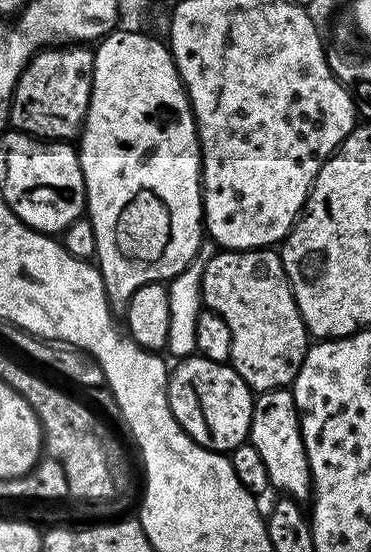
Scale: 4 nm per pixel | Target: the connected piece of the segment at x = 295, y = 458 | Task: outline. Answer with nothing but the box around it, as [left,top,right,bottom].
[248,388,310,502]

